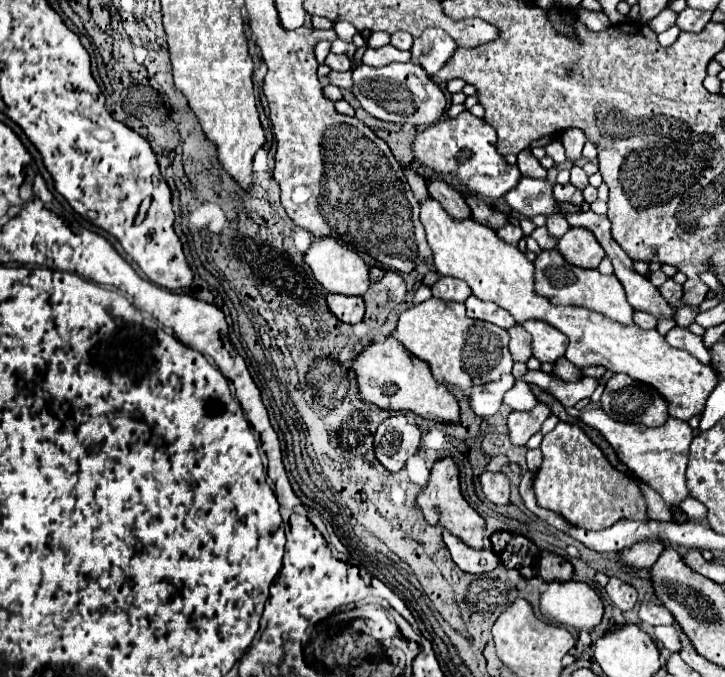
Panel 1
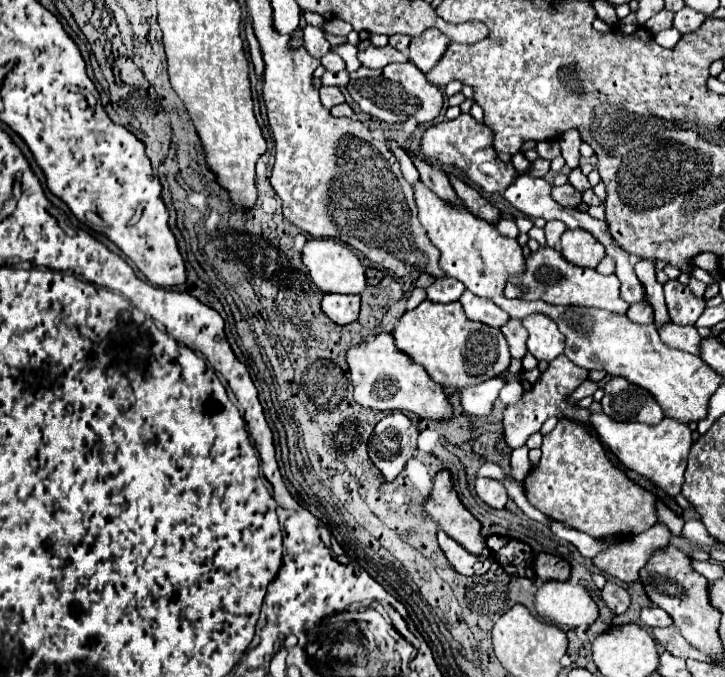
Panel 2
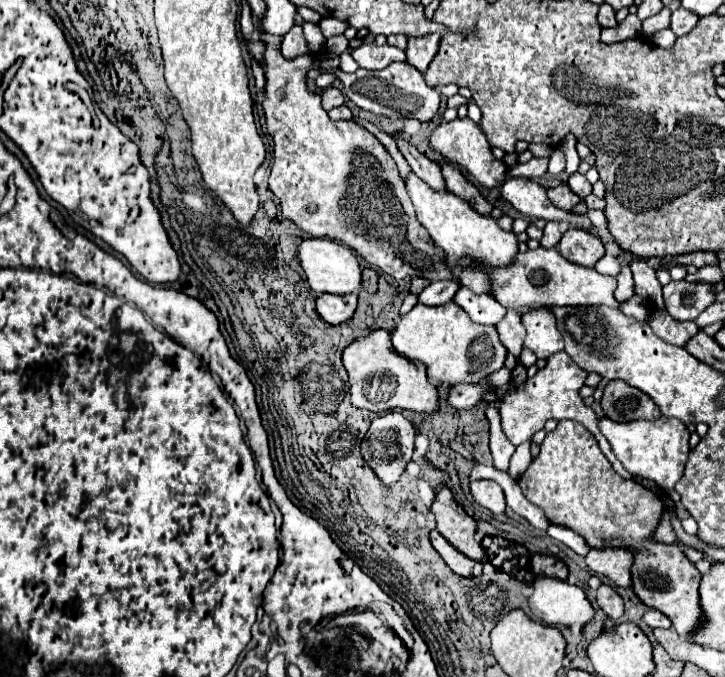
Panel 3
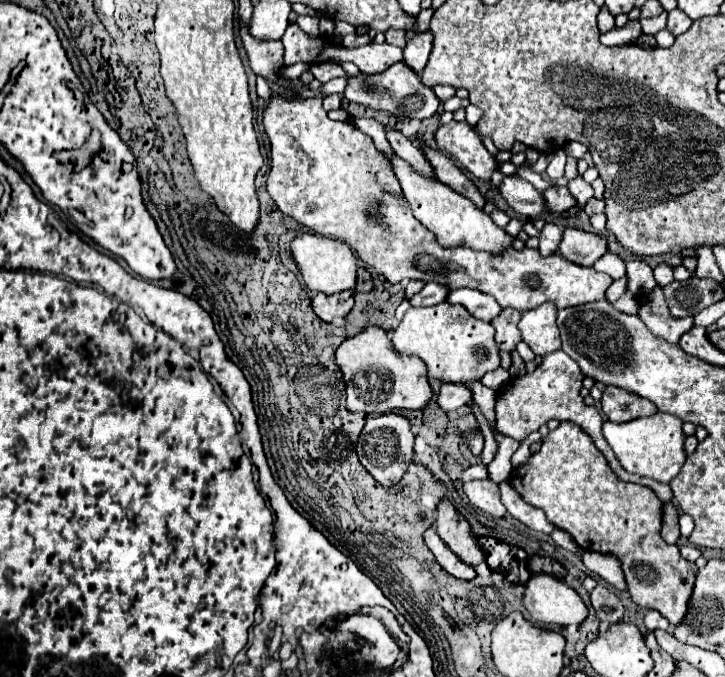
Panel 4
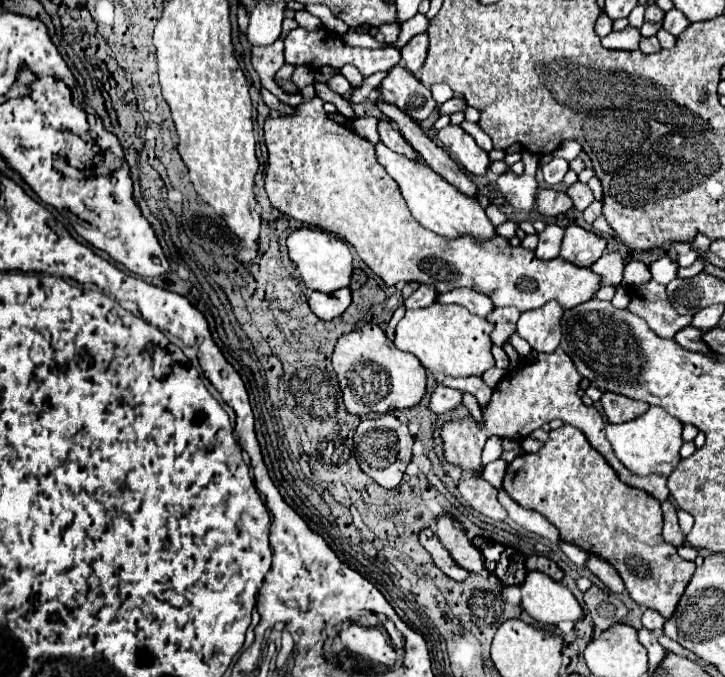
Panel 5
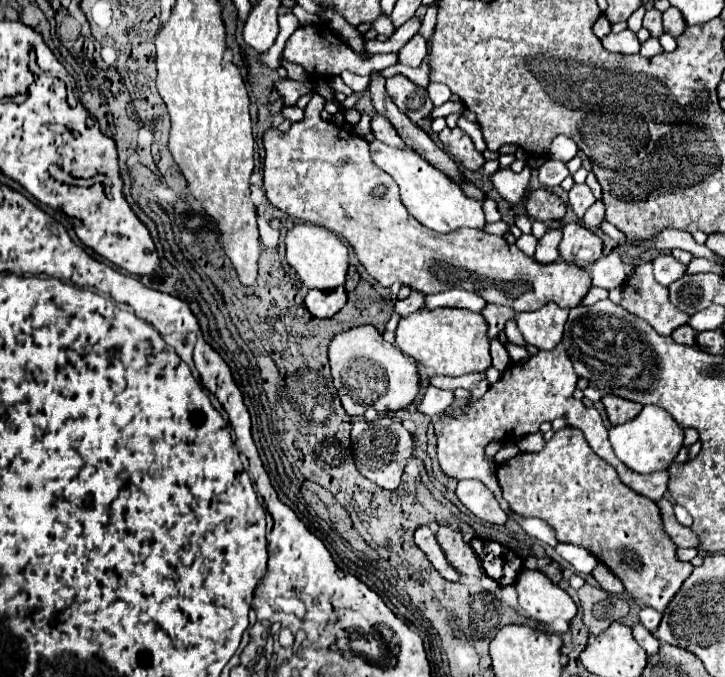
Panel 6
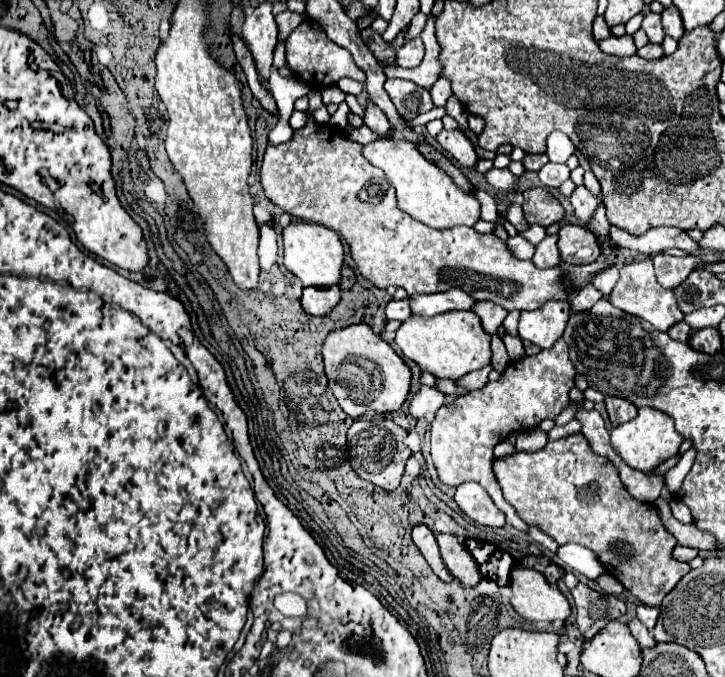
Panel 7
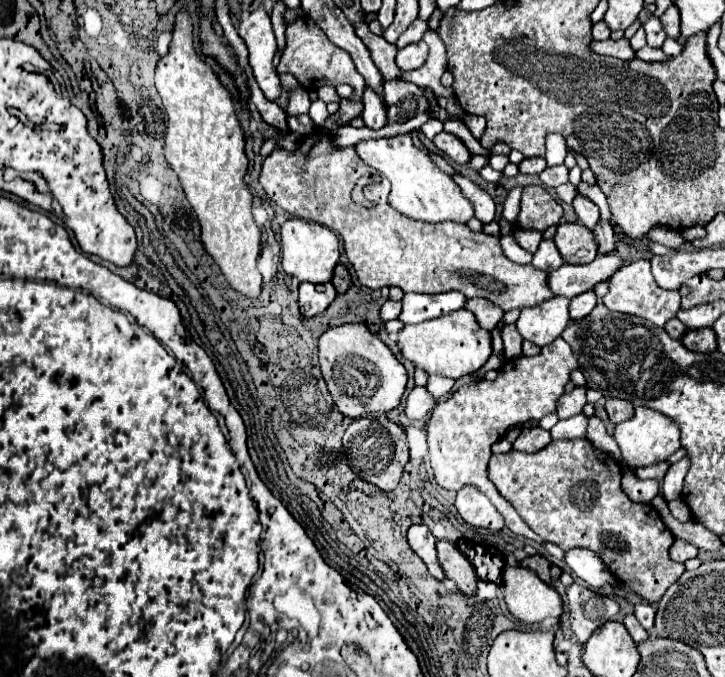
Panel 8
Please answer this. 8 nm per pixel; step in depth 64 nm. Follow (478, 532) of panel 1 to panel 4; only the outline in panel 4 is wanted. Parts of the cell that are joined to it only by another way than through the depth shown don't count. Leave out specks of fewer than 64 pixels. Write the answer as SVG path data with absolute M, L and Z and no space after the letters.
M442 500L438 506L438 518L436 518L436 532L444 540L444 544L468 566L476 568L480 562L484 562L484 552L476 544L476 538L470 532L470 524L462 514L454 510L450 500Z

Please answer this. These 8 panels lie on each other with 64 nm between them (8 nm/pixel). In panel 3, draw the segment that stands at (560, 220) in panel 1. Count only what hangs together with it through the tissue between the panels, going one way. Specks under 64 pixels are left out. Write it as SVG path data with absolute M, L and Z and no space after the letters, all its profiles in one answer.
M546 222L544 226L544 236L540 240L540 246L542 248L556 248L558 242L562 238L562 232L560 232L560 224L558 222Z

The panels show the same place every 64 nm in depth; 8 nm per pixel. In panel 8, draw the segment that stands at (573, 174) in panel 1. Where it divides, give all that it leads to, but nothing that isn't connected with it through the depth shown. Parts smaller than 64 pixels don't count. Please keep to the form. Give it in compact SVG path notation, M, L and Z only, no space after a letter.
M580 194L576 196L576 200L574 200L572 206L574 206L576 214L578 214L578 220L580 220L588 230L594 230L596 224L598 224L598 206L592 204L590 200L582 198Z

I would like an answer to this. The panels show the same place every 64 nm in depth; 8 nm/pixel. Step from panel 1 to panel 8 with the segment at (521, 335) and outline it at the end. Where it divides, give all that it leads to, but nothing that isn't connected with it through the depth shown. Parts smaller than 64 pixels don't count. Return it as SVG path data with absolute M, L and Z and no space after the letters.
M468 298L468 304L464 304L464 308L476 316L476 322L484 330L494 330L496 324L504 316L504 312L500 308L496 308L492 302L488 302L484 298Z

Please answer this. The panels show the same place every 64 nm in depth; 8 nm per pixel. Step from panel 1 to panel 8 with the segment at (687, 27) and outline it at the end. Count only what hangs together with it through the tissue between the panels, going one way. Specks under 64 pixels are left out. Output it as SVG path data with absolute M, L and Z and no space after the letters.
M670 6L670 8L660 16L660 24L662 24L662 30L664 30L670 38L680 36L680 16L678 16L678 8L676 8L676 6Z

